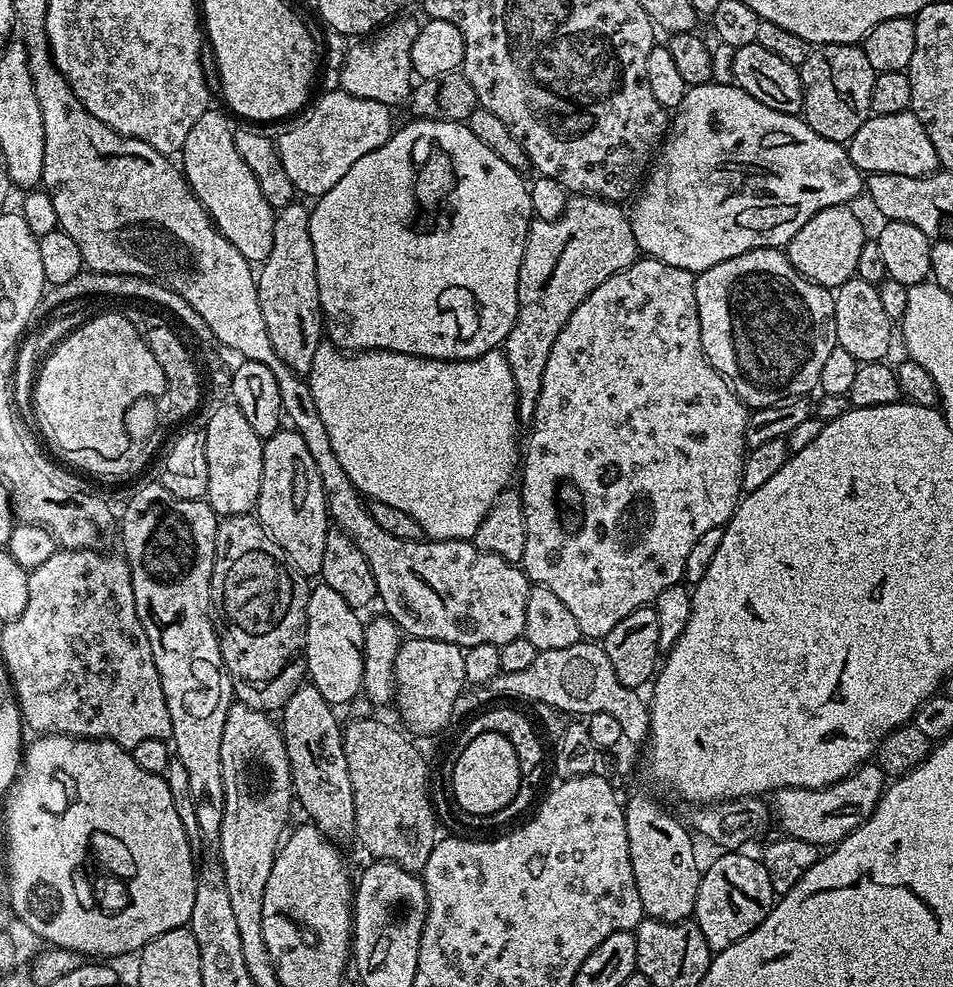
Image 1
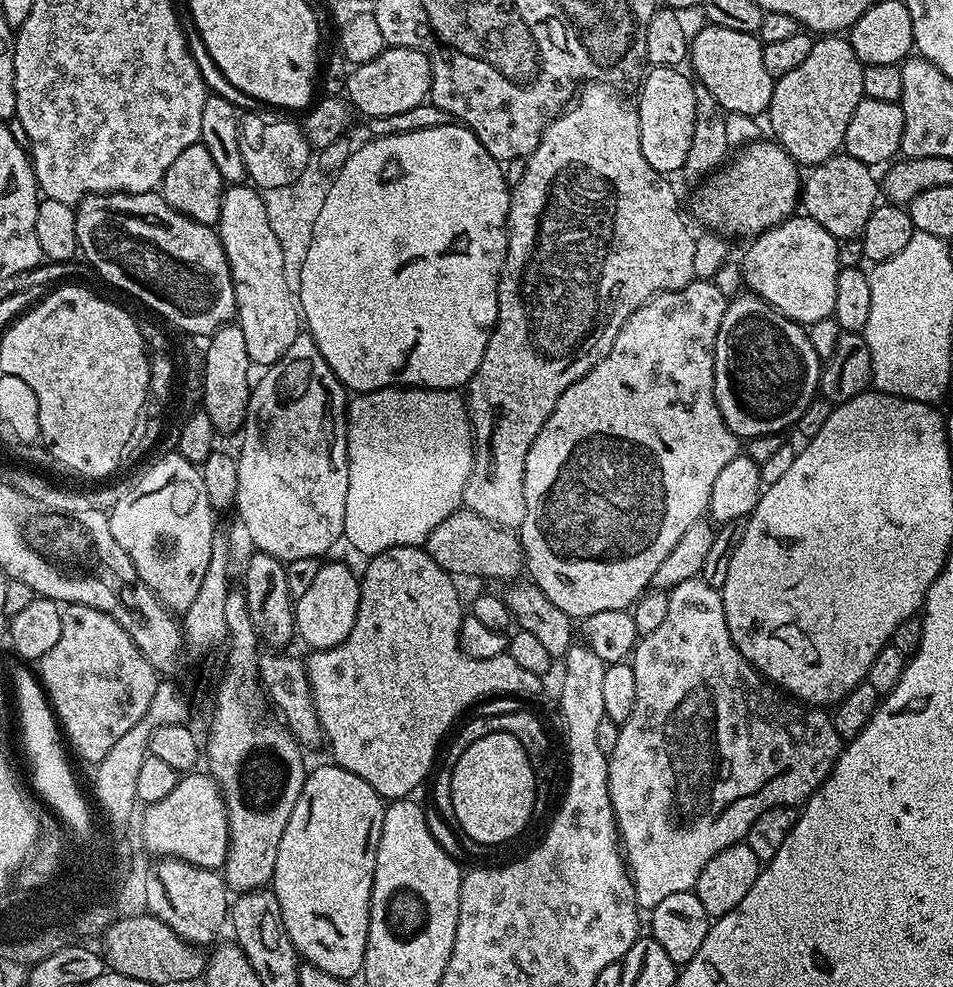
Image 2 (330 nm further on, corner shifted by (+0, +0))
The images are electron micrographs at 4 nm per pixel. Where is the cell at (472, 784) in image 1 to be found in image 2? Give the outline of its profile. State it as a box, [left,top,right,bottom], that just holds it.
[449,734,537,844]

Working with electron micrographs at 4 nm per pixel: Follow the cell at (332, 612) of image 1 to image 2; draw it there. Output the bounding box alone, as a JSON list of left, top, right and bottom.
[295,563,360,650]

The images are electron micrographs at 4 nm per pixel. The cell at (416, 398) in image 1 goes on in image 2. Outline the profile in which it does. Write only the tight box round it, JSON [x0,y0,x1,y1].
[343,388,472,558]

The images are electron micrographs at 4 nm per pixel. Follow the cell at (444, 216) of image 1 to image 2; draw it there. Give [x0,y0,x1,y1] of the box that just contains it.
[298,122,510,393]

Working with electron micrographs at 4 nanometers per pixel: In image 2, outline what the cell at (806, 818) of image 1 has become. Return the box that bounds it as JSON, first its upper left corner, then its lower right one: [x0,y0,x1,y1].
[607,578,842,910]

